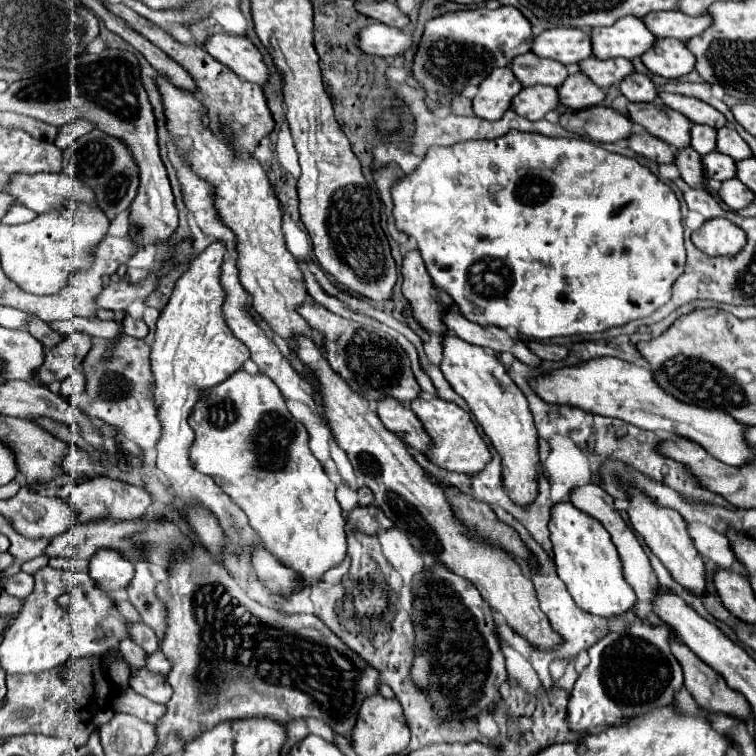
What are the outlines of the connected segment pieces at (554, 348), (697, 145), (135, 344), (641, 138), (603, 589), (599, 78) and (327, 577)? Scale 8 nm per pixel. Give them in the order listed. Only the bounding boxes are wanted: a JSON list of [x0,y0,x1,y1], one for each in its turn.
[[525,340,567,360],[691,124,715,154],[81,334,163,450],[627,132,675,164],[549,502,637,618],[579,56,635,88],[323,558,351,584]]

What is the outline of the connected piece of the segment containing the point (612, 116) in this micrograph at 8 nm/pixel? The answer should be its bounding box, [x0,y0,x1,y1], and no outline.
[559,106,633,142]

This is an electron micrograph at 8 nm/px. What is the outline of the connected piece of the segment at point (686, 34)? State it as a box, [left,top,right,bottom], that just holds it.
[643,10,711,40]

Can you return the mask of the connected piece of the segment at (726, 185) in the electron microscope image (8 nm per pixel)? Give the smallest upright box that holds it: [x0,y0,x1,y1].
[719,178,755,212]

